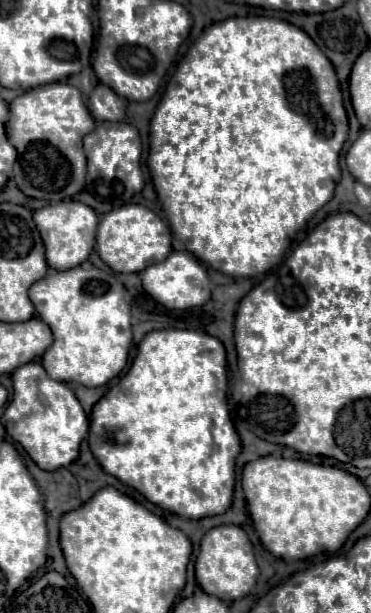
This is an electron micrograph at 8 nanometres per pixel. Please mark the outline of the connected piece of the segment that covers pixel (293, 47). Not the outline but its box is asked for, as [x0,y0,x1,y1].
[147,16,349,278]

